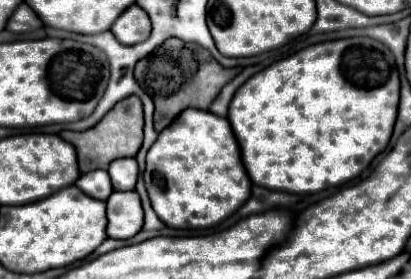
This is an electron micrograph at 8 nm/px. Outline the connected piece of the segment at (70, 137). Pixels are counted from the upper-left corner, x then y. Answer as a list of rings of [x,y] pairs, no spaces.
[[[129,95],[121,99],[95,127],[87,131],[61,131],[59,133],[65,141],[77,147],[79,155],[79,171],[89,173],[95,169],[107,169],[111,161],[121,157],[135,157],[143,143],[143,105],[137,95]]]

